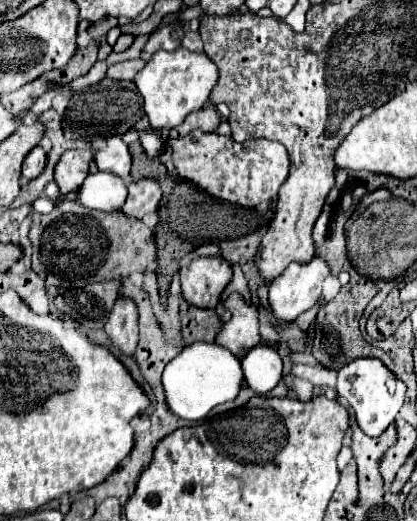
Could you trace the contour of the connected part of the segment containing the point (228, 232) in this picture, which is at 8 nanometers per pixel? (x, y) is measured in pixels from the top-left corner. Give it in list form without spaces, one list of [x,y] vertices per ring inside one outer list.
[[[132,143],[130,147],[130,155],[132,155],[132,171],[130,177],[132,179],[142,179],[142,177],[156,177],[156,181],[162,187],[162,199],[160,199],[160,207],[158,207],[158,223],[156,223],[156,247],[158,247],[158,267],[156,267],[156,275],[158,275],[158,287],[160,287],[160,299],[162,303],[166,303],[168,299],[168,287],[170,281],[174,277],[174,273],[178,271],[180,259],[194,251],[196,247],[204,245],[204,243],[220,243],[226,239],[236,239],[240,235],[248,235],[256,229],[260,229],[266,223],[266,215],[260,213],[258,209],[244,209],[240,205],[230,205],[226,201],[214,199],[212,195],[208,195],[206,191],[194,187],[192,183],[180,181],[180,177],[176,173],[168,173],[166,167],[158,161],[158,159],[148,159],[144,149],[140,147],[140,143]]]

